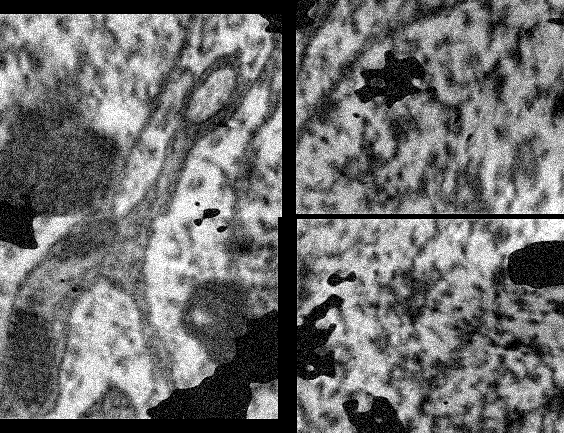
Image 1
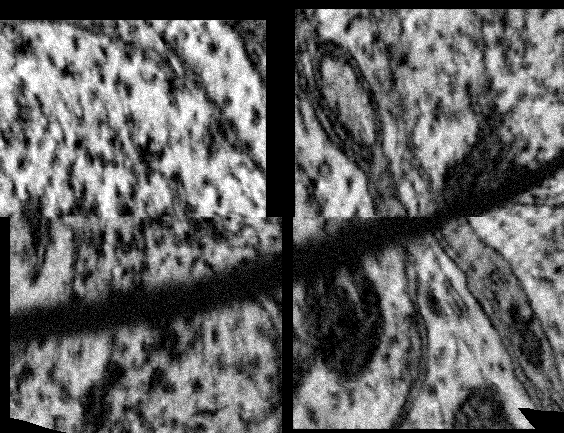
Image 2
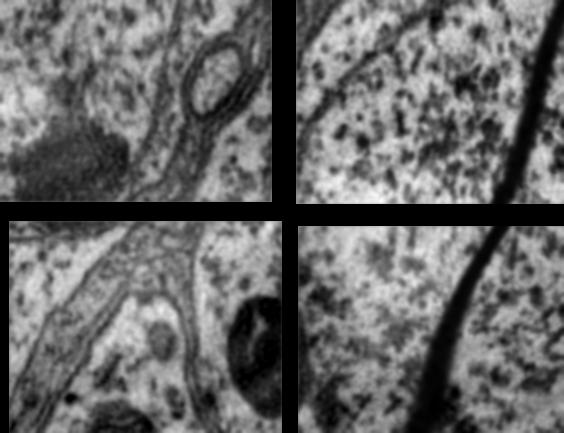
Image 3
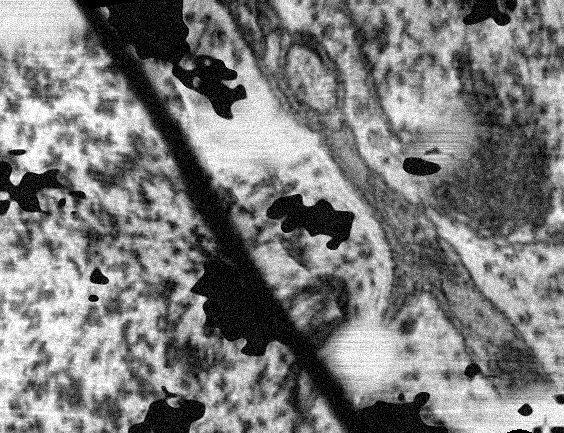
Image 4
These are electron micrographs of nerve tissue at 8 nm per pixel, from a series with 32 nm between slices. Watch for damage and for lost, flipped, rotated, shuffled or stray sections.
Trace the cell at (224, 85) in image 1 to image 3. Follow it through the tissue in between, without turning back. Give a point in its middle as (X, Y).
(220, 70)

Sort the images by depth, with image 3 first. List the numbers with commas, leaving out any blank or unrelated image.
3, 2, 4, 1

